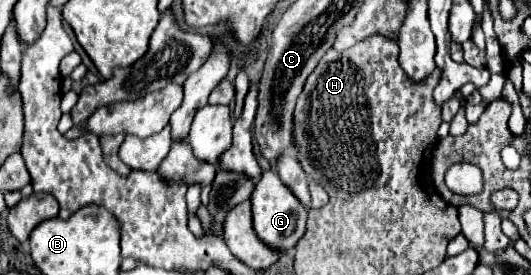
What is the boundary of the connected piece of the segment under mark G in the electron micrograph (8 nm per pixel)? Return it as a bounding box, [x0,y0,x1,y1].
[250,170,308,252]

